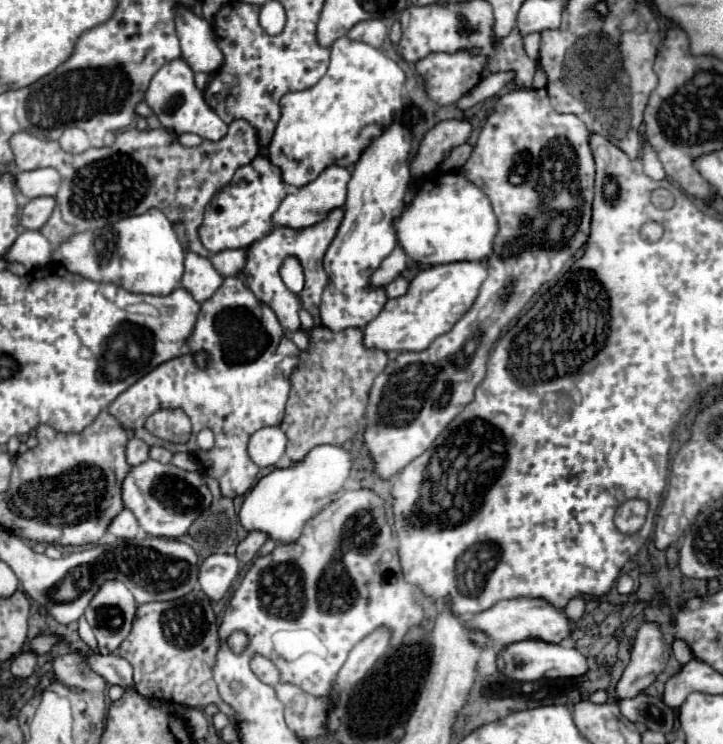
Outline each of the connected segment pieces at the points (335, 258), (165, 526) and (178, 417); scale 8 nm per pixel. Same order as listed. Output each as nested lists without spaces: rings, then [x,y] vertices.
[[[395,121],[379,139],[375,139],[363,151],[353,169],[347,187],[347,201],[343,205],[345,217],[323,259],[329,283],[323,291],[319,311],[321,323],[333,331],[341,331],[347,327],[363,329],[371,319],[377,317],[387,301],[385,287],[373,287],[369,279],[397,245],[393,219],[401,215],[405,207],[403,197],[409,187],[409,151],[411,129],[405,127],[401,121]]]
[[[153,459],[131,467],[121,485],[121,497],[125,509],[133,511],[135,519],[147,535],[167,539],[183,537],[191,523],[201,515],[201,511],[211,505],[211,491],[207,489],[205,475],[201,471],[189,473],[171,463],[163,465]]]
[[[163,409],[153,413],[147,421],[147,429],[155,437],[171,443],[187,443],[191,437],[191,421],[181,409]]]

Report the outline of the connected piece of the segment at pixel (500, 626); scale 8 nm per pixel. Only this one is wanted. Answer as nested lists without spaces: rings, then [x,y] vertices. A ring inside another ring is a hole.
[[[543,599],[501,601],[495,607],[477,613],[469,621],[465,621],[465,625],[473,627],[473,631],[485,631],[489,635],[489,643],[497,645],[499,649],[509,643],[519,643],[525,639],[545,639],[545,643],[561,643],[571,631],[571,623],[565,617],[565,613],[559,613],[553,605],[549,605]]]

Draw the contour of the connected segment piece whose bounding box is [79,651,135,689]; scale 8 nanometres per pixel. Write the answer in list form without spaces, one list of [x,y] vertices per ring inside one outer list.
[[[79,651],[85,655],[85,663],[89,663],[91,671],[101,675],[109,685],[121,685],[123,689],[131,689],[135,685],[133,681],[133,667],[129,661],[117,657],[115,653],[111,655],[101,655],[93,651]]]

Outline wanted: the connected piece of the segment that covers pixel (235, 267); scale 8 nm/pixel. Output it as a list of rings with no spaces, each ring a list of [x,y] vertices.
[[[221,251],[211,255],[209,261],[217,267],[217,271],[221,271],[223,277],[239,275],[245,267],[245,251]]]

